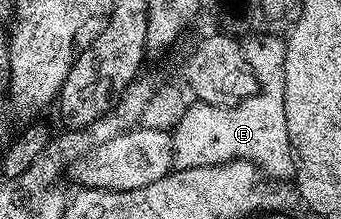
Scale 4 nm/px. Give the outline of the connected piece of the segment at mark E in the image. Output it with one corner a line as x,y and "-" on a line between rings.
256,33
244,40
245,56
253,67
257,78
257,91
234,107
216,107
210,103
193,101
186,106
183,121
173,128
173,162
178,168
210,167
220,163
229,163
233,159
245,159
261,168
262,172
273,181
289,181
296,176
293,164
291,141
287,137
287,113
283,105
283,69
285,68
285,43
276,35
259,35

